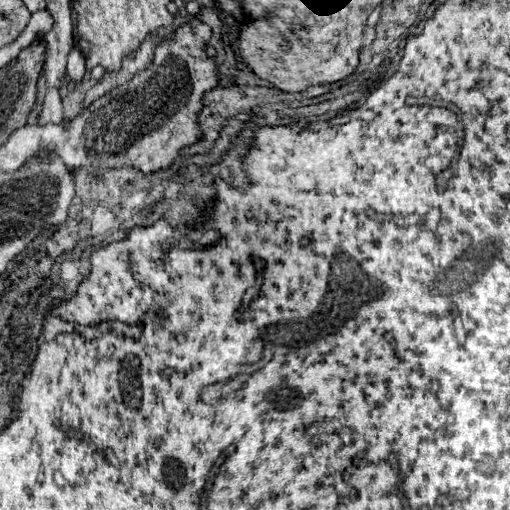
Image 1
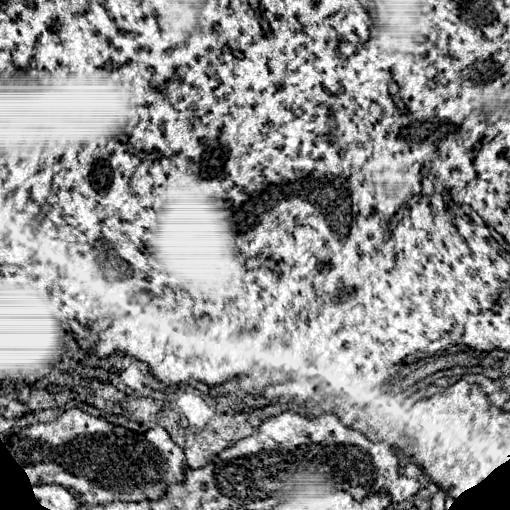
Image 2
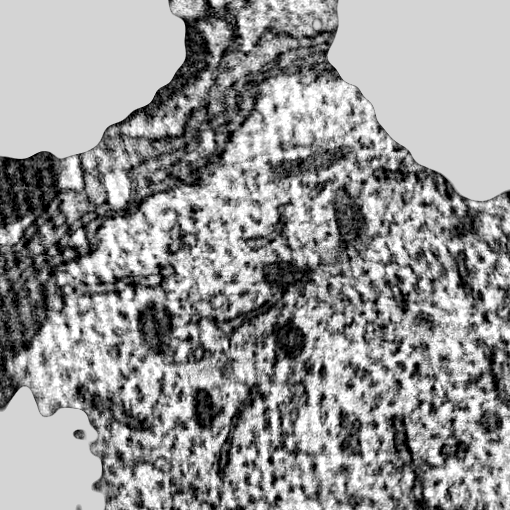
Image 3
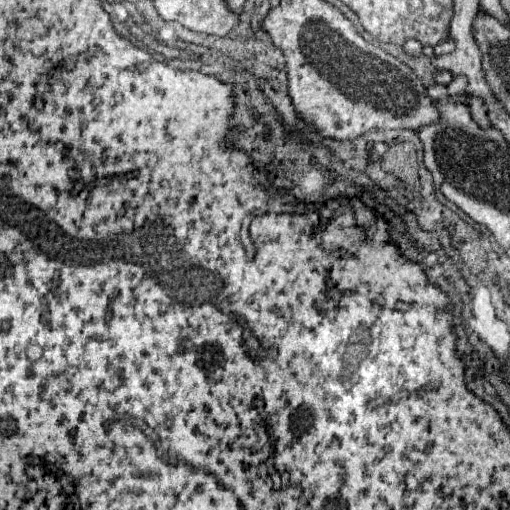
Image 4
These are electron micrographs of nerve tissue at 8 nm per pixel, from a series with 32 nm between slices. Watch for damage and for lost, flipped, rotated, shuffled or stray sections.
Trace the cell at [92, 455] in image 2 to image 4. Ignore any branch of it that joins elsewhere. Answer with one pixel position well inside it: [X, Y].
[480, 173]

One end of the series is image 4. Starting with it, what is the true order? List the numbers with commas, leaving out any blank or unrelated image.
4, 1, 2, 3

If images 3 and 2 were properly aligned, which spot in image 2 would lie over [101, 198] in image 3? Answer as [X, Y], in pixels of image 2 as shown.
[173, 410]

